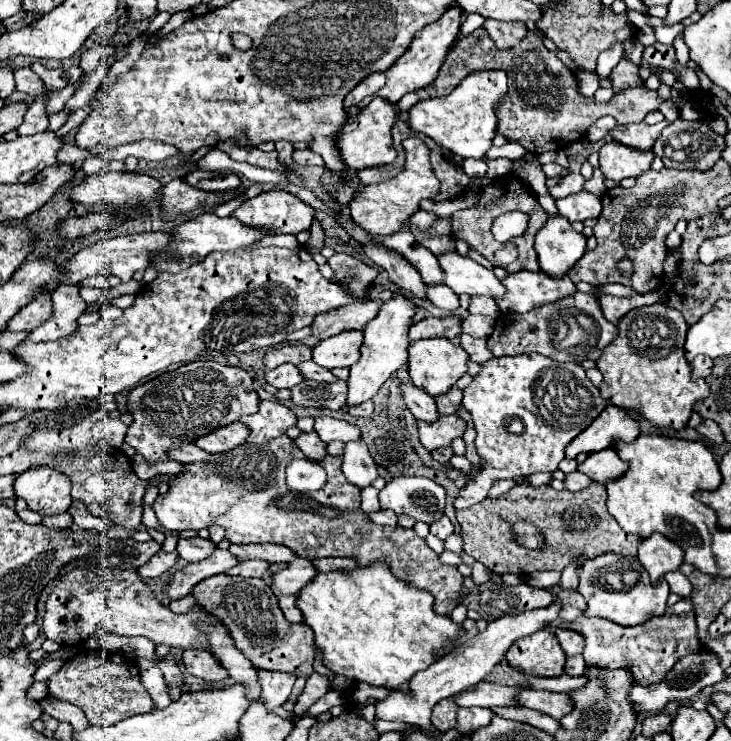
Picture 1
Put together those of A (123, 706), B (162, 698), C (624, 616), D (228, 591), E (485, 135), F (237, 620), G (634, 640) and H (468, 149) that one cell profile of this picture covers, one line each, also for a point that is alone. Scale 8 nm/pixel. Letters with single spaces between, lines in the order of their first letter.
A
B
C
D F
E H
G

